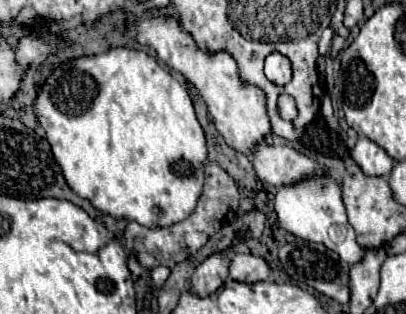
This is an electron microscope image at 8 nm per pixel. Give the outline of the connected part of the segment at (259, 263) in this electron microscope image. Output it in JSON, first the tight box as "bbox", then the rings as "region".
{"bbox":[230,254,270,282],"region":[[[234,254],[230,262],[230,278],[238,282],[260,282],[268,280],[270,266],[264,258],[254,254]]]}

